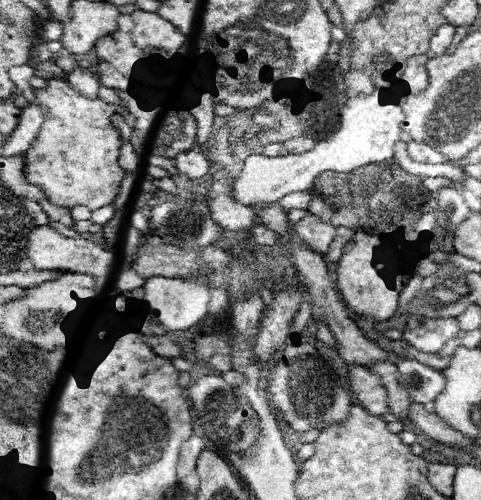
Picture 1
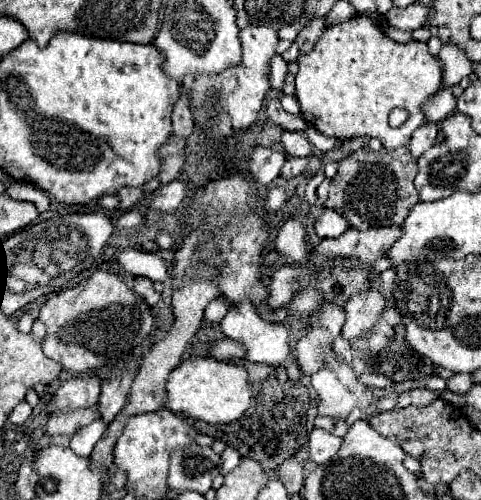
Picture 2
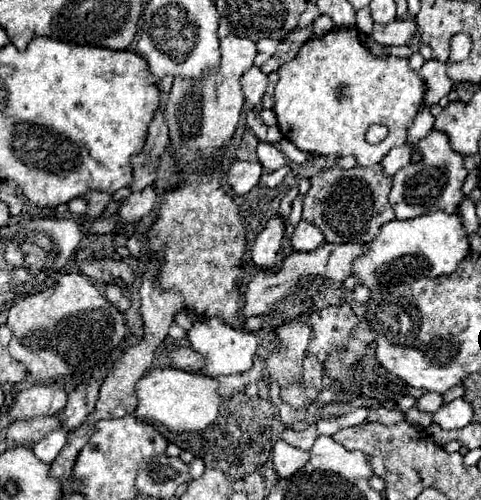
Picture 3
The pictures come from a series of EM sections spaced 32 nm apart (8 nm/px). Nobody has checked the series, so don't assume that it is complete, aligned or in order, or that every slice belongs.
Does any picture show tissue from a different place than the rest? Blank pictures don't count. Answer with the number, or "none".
none

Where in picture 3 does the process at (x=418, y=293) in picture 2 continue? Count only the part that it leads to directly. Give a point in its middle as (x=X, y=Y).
(x=435, y=332)

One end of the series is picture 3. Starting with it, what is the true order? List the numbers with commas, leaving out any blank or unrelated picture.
3, 2, 1

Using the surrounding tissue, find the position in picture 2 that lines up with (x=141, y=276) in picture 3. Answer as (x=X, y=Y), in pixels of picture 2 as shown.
(x=170, y=267)

